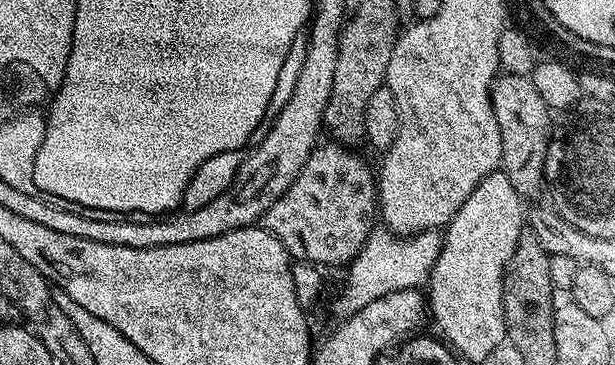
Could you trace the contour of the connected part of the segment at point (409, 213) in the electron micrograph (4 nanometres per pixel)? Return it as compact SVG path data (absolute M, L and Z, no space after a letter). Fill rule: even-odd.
M429 19L416 21L408 26L399 32L394 45L394 53L390 53L390 65L386 69L386 85L390 93L394 93L394 101L398 105L398 117L400 118L398 137L394 137L394 145L390 145L390 149L383 152L384 164L378 167L378 215L383 226L396 237L407 237L416 235L419 231L447 228L448 222L456 216L458 209L462 209L466 197L474 193L477 185L491 171L501 166L500 158L502 157L502 137L498 129L498 121L495 117L486 117L486 87L480 87L480 81L470 81L470 75L466 73L466 59L460 59L460 53L454 53L454 29L442 29L440 21L438 25L432 27Z

